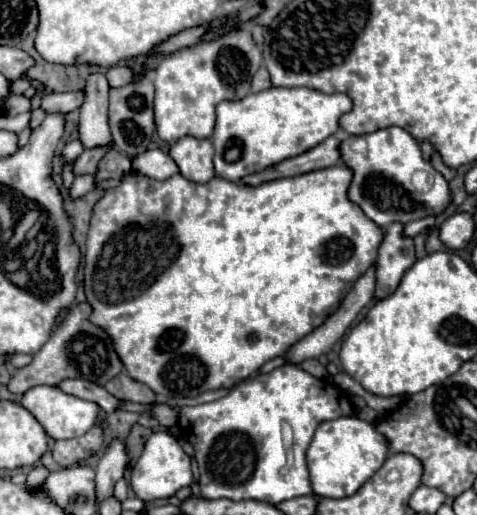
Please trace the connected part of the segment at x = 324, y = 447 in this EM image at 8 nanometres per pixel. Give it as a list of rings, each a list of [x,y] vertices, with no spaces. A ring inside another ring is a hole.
[[[342,416],[322,422],[306,452],[312,490],[320,498],[346,498],[352,496],[386,460],[386,438],[374,430],[372,424],[356,418]]]

